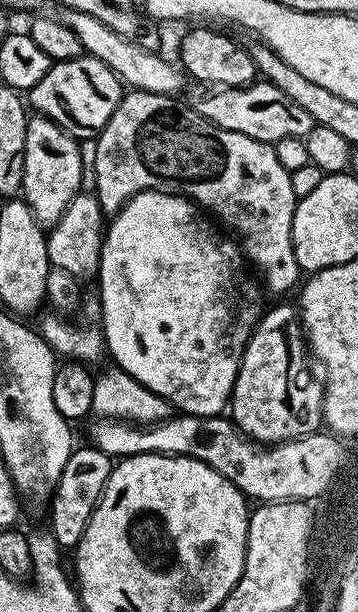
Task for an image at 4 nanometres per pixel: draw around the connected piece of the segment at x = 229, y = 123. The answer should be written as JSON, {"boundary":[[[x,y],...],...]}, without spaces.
{"boundary":[[[252,82],[244,88],[219,88],[204,100],[202,91],[204,92],[202,87],[195,86],[189,104],[205,119],[221,126],[221,130],[233,130],[272,146],[281,138],[305,138],[316,125],[315,120],[309,118],[309,113],[297,106],[297,102],[293,102],[286,94],[281,94],[277,86],[266,82]]]}

